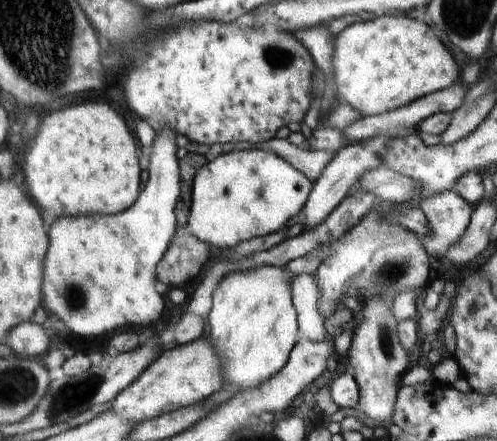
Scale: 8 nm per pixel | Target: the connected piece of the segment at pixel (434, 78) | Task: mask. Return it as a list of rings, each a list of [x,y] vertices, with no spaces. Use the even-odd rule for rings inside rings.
[[[379,16],[369,22],[355,23],[346,29],[344,29],[337,37],[335,37],[335,52],[332,54],[332,81],[334,82],[334,91],[339,102],[342,101],[348,104],[351,108],[354,108],[361,116],[379,116],[391,112],[392,110],[410,105],[413,101],[423,98],[429,95],[429,93],[435,93],[439,89],[445,89],[449,85],[453,84],[455,77],[457,77],[457,65],[451,57],[451,53],[445,49],[445,45],[441,43],[441,39],[435,35],[435,31],[427,25],[427,23],[421,23],[421,21],[415,21],[411,17],[407,16]]]

